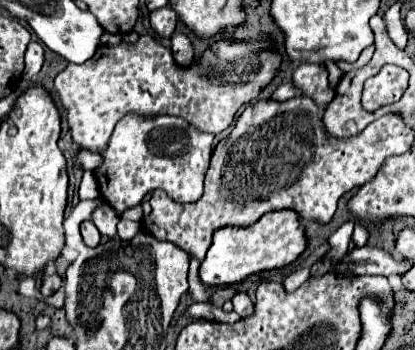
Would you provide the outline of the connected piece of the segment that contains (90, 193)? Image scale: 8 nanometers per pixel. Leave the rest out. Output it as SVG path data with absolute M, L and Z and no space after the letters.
M93 172L83 174L83 182L81 182L81 188L79 188L79 198L81 200L99 198L99 186L97 186L97 180L95 180Z

